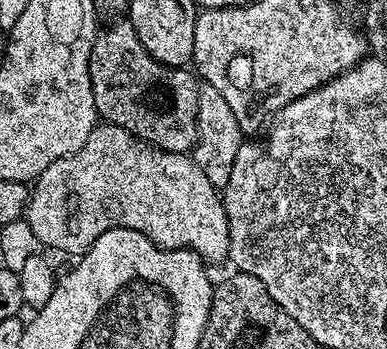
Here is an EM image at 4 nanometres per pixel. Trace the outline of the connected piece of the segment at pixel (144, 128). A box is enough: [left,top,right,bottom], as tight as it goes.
[89,19,200,154]

